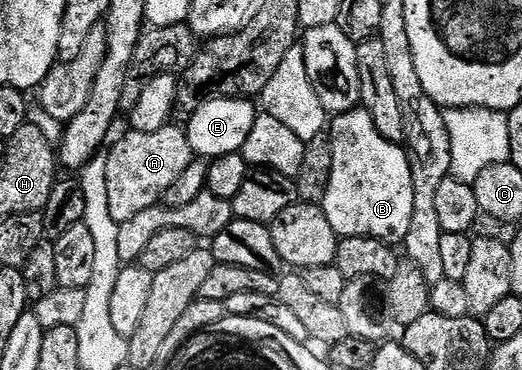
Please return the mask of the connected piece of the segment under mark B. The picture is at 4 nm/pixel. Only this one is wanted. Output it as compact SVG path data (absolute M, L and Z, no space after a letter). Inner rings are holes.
M362 109L342 112L329 123L329 134L333 145L333 173L329 177L329 189L322 201L329 225L342 238L373 237L382 243L402 244L405 233L409 233L409 221L413 218L413 173L411 158L400 144L385 141L373 125L373 117Z

